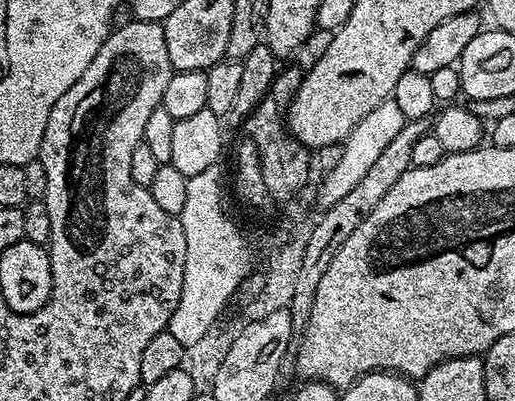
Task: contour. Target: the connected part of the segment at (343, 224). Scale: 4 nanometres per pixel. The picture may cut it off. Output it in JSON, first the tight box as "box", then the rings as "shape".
{"box":[287,121,418,331],"shape":[[[406,121],[399,135],[395,135],[395,139],[391,139],[391,143],[383,147],[382,153],[375,159],[375,164],[363,175],[363,179],[359,179],[359,183],[355,183],[355,187],[351,187],[351,191],[347,191],[347,195],[343,195],[339,203],[328,206],[324,210],[325,214],[317,222],[316,220],[312,222],[313,230],[304,238],[306,251],[303,256],[303,267],[295,278],[295,285],[287,301],[289,314],[293,317],[294,330],[300,331],[305,328],[307,319],[311,315],[311,303],[315,299],[315,290],[319,288],[323,274],[326,273],[327,266],[331,264],[331,259],[335,259],[339,247],[347,243],[347,235],[353,234],[355,227],[359,227],[359,223],[363,223],[363,219],[367,219],[367,215],[375,211],[383,195],[387,195],[387,191],[391,191],[391,187],[395,187],[395,183],[399,183],[399,179],[403,179],[403,175],[413,165],[411,151],[415,148],[418,136],[418,122]]]}

